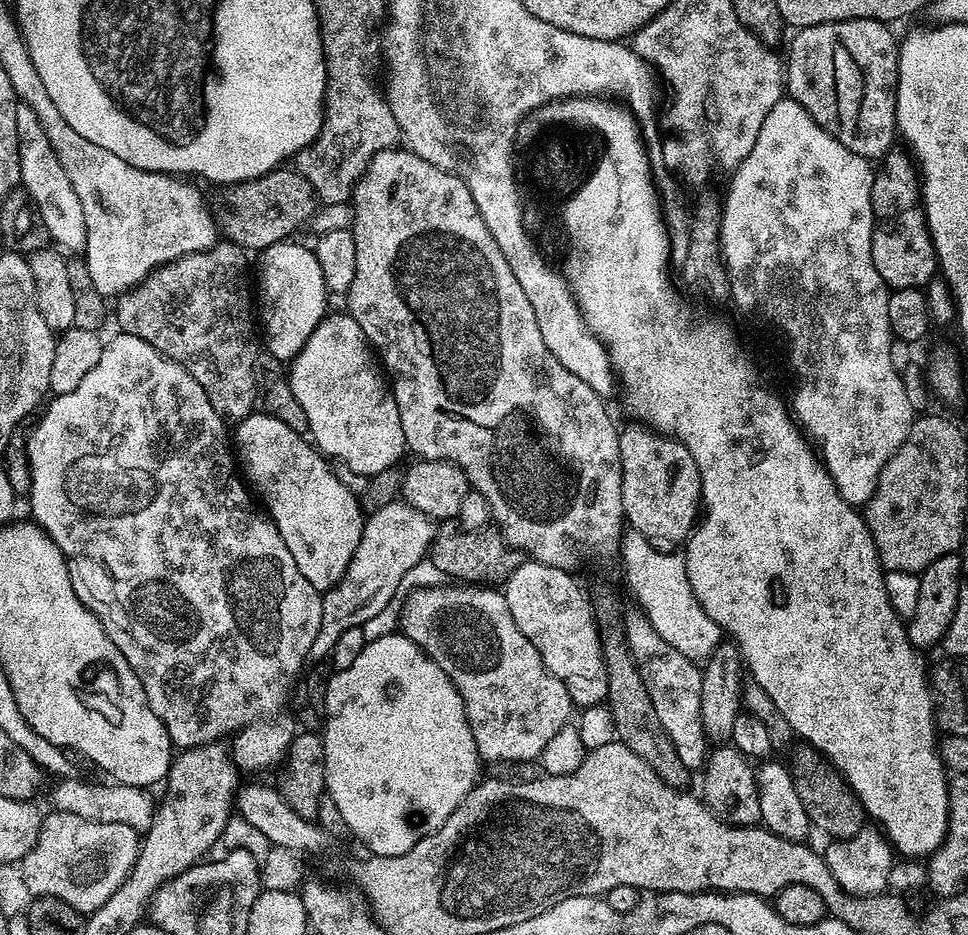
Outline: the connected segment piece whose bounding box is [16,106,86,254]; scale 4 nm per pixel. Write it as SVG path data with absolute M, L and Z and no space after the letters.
M20 106L16 109L16 117L20 139L20 184L23 191L39 208L49 237L69 253L83 253L86 246L86 218L82 214L82 202L78 202L78 194L74 194L74 186L58 162L58 154L54 154L54 146L50 146L50 138L46 138L46 130L42 130L42 122L38 122L38 114L28 107Z

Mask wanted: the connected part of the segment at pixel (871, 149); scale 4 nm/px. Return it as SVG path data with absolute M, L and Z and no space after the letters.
M839 20L829 24L801 28L793 35L796 37L792 40L792 49L789 50L788 56L786 52L787 95L791 99L797 100L806 110L806 114L810 114L810 118L814 118L814 122L818 122L818 126L822 126L822 130L826 130L826 134L830 134L838 142L842 142L842 146L846 146L846 150L854 150L854 154L864 156L869 162L879 161L887 152L893 151L895 144L892 143L897 143L898 140L896 130L896 75L898 74L900 54L898 40L892 37L892 32L888 28L891 27L883 20Z

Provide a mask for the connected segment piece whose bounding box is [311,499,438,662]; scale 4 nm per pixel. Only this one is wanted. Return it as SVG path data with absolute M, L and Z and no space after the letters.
M403 499L377 508L367 517L358 550L354 550L354 558L346 574L331 590L323 593L322 626L318 630L318 638L314 638L313 661L331 657L334 642L338 642L345 630L361 627L396 600L396 591L401 591L407 572L429 555L430 545L438 535L436 528L437 521L404 503Z

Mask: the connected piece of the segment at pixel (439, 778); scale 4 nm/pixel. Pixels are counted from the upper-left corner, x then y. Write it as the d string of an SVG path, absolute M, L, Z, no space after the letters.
M393 634L383 636L377 640L369 640L367 646L358 654L358 659L351 666L346 666L346 670L341 672L333 671L330 678L329 689L326 692L326 704L323 710L323 731L324 741L324 786L326 795L334 798L334 803L338 806L338 811L342 813L342 818L346 818L346 826L349 833L357 836L362 843L368 847L367 851L373 856L397 856L406 854L424 836L429 836L434 830L443 826L450 814L458 810L458 806L470 794L470 790L481 775L480 751L474 740L472 727L468 721L466 706L462 700L462 694L454 686L454 682L438 666L438 662L430 657L415 644L409 636L403 634Z

